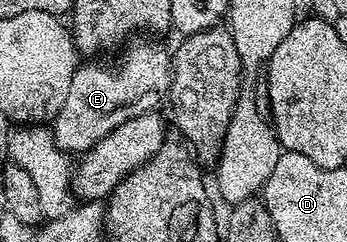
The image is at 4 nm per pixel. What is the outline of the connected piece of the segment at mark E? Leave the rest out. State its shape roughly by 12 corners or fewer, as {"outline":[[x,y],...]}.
{"outline":[[140,43],[117,67],[77,66],[50,123],[72,157],[159,108],[169,52]]}

